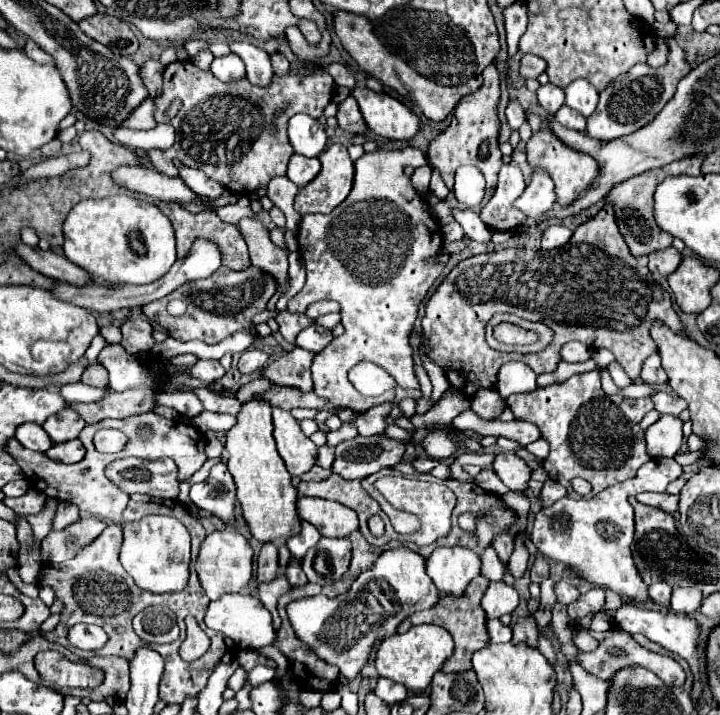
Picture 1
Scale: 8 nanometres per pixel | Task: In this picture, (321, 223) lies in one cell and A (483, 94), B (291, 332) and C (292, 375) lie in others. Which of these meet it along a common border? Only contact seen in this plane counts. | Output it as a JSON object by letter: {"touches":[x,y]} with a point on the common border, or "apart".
{"A":{"touches":[433,215]},"B":{"touches":[295,313]},"C":{"touches":[311,374]}}

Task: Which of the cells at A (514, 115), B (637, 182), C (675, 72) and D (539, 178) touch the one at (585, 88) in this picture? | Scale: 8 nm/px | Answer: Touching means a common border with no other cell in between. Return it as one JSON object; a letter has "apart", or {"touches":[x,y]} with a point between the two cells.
{"A":"apart","B":"apart","C":{"touches":[596,106]},"D":"apart"}

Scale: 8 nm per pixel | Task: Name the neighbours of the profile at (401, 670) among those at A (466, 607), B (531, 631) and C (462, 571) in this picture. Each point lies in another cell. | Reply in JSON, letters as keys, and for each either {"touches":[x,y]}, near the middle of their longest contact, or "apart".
{"A":{"touches":[438,626]},"B":"apart","C":"apart"}

